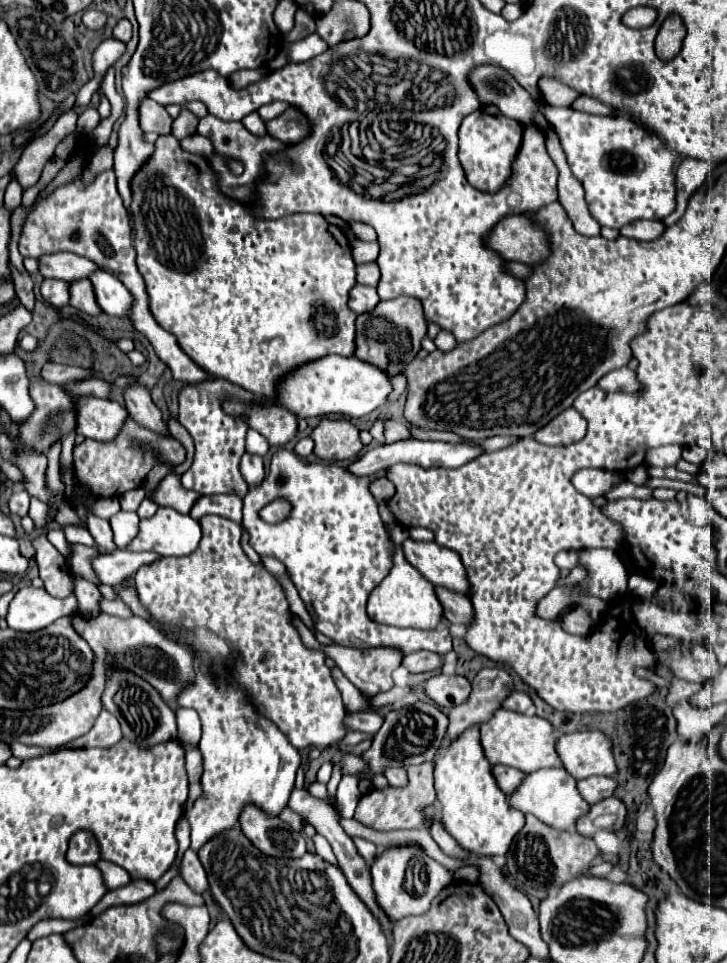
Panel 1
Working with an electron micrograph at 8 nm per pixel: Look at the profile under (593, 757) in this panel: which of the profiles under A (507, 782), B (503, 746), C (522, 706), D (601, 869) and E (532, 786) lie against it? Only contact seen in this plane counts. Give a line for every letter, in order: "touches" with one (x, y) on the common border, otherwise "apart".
A: apart
B: touches (558, 755)
C: apart
D: apart
E: touches (569, 774)

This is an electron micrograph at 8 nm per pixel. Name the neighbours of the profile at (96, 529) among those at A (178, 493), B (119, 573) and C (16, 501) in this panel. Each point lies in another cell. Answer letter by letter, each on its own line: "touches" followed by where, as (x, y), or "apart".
A: apart
B: touches (111, 552)
C: apart

